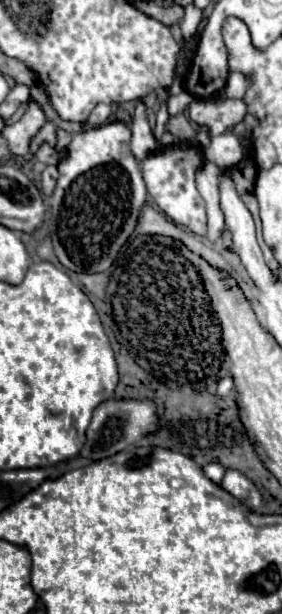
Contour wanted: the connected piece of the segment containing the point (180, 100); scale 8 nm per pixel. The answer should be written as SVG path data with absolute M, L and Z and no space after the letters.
M182 91L180 95L176 95L176 97L170 97L170 101L168 101L168 105L172 105L172 109L168 111L170 113L170 117L174 117L174 115L178 115L184 107L188 107L188 103L192 101L194 97L188 93L188 91Z

